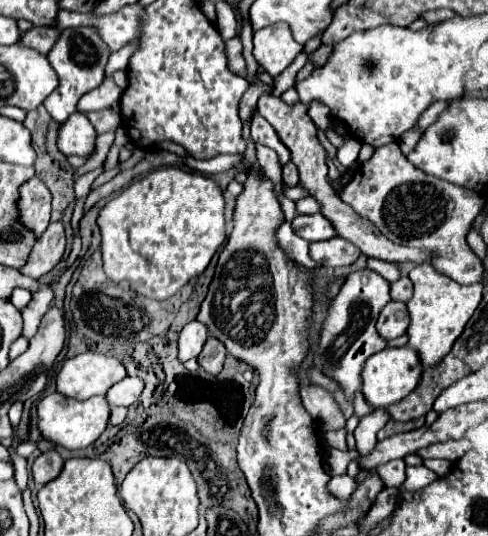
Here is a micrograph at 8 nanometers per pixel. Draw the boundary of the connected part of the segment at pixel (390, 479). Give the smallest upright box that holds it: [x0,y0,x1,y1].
[370,459,406,487]

